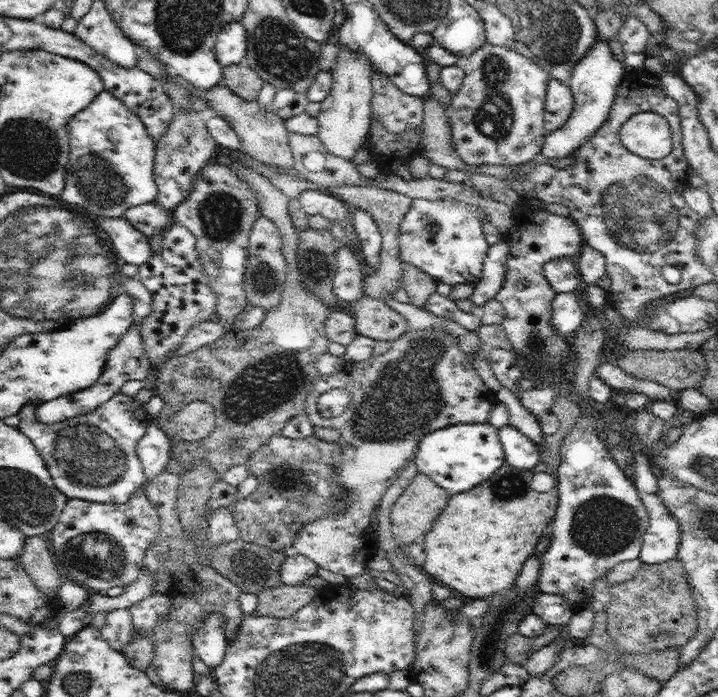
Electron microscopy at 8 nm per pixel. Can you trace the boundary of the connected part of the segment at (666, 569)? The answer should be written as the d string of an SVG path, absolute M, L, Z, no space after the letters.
M676 557L658 564L640 562L634 577L627 582L611 586L610 595L612 600L605 611L606 630L614 640L619 654L627 654L627 652L648 654L652 650L682 649L698 631L697 605L684 576L682 562Z

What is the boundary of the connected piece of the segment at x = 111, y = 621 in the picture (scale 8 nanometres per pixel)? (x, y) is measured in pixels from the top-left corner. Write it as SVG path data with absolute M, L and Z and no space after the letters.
M128 609L114 610L108 613L100 633L110 647L123 651L124 647L136 636L132 614L128 612Z

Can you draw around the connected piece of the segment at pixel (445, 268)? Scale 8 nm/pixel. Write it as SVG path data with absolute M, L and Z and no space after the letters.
M412 199L411 207L400 223L400 258L414 265L444 284L472 283L481 281L483 262L489 244L482 231L485 210L456 199Z

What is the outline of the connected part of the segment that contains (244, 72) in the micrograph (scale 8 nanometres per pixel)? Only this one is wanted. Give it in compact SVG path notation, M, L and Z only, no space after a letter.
M244 63L223 67L223 77L219 84L228 87L231 92L246 102L257 100L264 86L260 75Z

